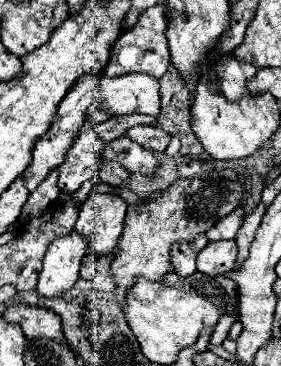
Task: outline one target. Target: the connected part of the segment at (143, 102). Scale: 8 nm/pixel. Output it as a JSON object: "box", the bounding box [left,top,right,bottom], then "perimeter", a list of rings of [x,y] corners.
{"box":[96,73,160,115],"perimeter":[[[128,73],[100,79],[100,101],[96,107],[110,115],[160,113],[160,85],[148,73]]]}

